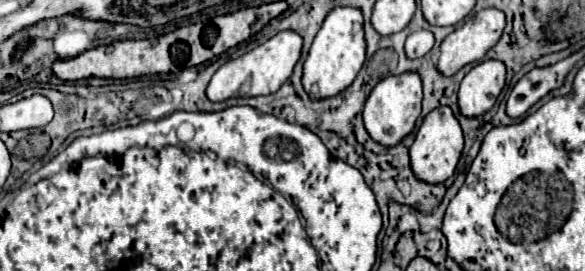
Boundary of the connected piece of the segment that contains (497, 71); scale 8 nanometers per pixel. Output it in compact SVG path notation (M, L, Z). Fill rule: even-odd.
M484 60L476 64L462 80L458 90L460 112L468 118L482 116L498 100L506 78L506 66L498 60Z

